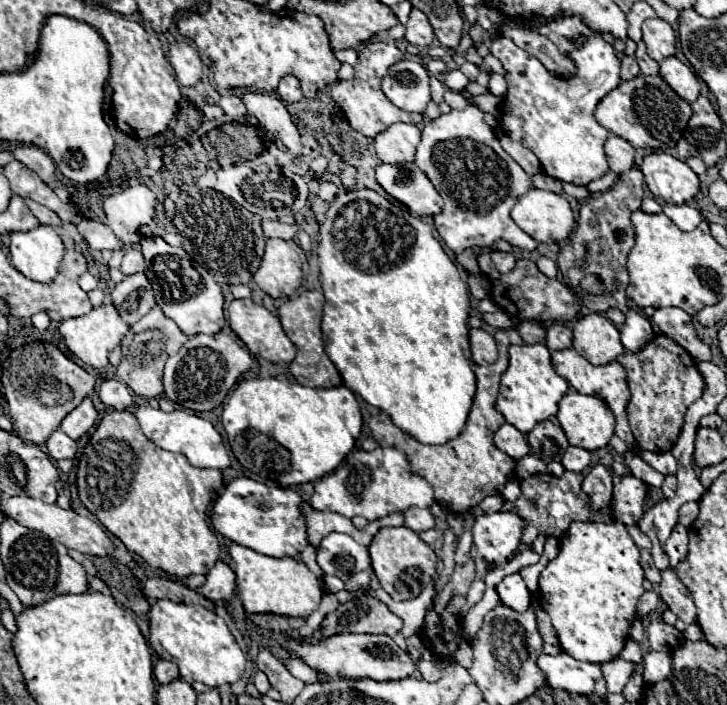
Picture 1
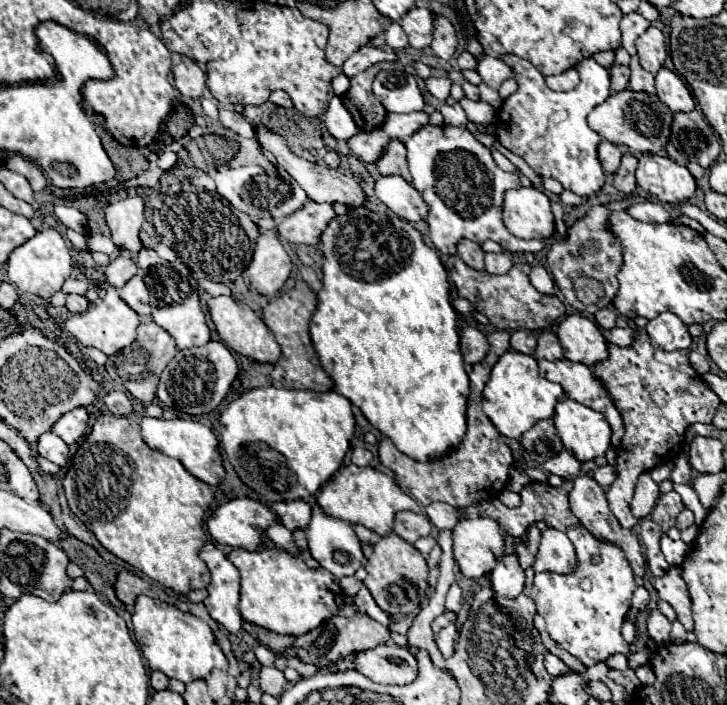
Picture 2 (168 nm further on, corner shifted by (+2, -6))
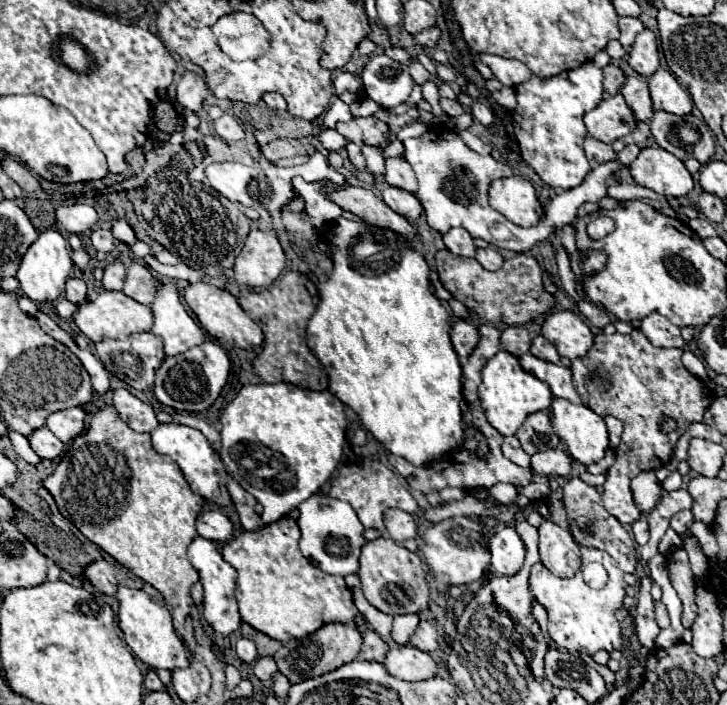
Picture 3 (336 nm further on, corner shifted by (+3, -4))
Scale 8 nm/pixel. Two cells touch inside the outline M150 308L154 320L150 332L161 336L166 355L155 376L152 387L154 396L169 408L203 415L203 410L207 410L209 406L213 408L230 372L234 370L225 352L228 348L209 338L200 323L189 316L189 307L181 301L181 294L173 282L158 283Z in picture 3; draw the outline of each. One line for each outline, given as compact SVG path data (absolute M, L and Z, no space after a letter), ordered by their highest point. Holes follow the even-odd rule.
M173 282L158 283L156 295L150 308L154 320L150 332L161 336L166 357L182 354L194 346L199 346L207 339L207 333L200 327L200 323L189 316L189 307L181 301L181 294Z
M207 337L199 346L194 346L182 354L166 357L157 370L152 387L156 400L177 411L199 415L203 415L201 412L207 410L209 406L213 408L230 372L234 370L225 350L228 350L227 346Z

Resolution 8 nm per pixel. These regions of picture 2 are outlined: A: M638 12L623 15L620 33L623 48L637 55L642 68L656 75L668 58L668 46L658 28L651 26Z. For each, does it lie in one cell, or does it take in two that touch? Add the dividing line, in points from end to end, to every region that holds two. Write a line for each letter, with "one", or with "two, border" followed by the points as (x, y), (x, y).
A: two, border (650, 26), (635, 40), (634, 46), (637, 54)

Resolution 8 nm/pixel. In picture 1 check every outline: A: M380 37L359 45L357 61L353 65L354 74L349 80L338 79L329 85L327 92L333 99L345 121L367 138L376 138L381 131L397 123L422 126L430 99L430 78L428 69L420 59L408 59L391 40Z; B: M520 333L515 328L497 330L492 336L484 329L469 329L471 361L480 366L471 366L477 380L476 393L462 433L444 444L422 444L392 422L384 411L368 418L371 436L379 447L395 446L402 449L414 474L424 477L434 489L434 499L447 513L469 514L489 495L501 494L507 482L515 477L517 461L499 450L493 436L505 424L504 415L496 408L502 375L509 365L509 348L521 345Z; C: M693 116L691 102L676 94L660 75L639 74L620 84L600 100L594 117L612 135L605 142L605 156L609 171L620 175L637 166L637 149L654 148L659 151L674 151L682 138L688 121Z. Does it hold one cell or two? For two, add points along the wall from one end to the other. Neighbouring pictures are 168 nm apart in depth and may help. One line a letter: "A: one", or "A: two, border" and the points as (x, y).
A: two, border (405, 57), (389, 68), (381, 79), (380, 89), (398, 108), (417, 112), (423, 116)
B: two, border (493, 336), (496, 344), (496, 359), (491, 363), (480, 366)
C: two, border (612, 134), (623, 137), (636, 149)

